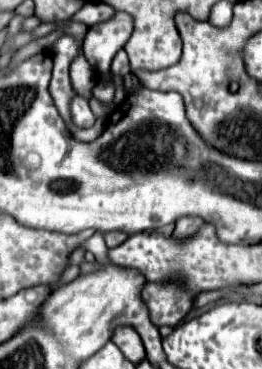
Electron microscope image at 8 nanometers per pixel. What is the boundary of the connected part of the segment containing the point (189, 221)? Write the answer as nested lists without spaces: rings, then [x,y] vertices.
[[[185,216],[185,218],[179,218],[173,236],[191,236],[201,224],[203,224],[203,220],[201,220],[199,216]]]

